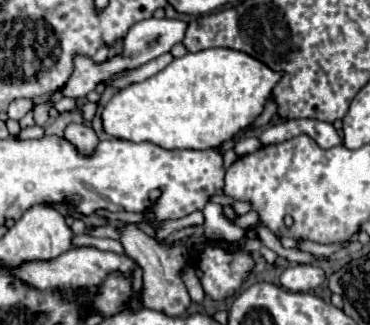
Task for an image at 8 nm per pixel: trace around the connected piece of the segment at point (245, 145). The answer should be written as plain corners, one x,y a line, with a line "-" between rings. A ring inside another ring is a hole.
248,135
248,137
242,137
242,139
236,141
234,153
236,153
238,157
242,157
242,155
248,155
248,153
254,153
254,151
260,149
260,147
262,147
262,143
260,143
254,135

